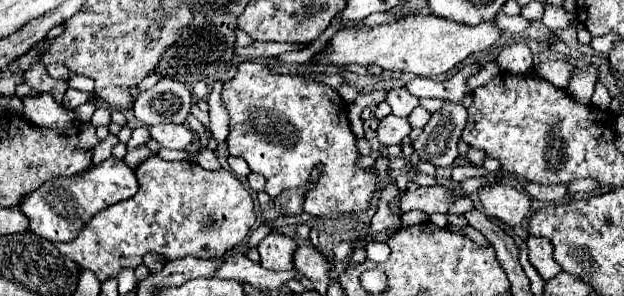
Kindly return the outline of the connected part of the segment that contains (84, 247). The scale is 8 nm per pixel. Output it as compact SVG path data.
M150 156L136 168L136 178L140 184L136 196L114 204L104 212L98 212L72 242L54 242L62 256L70 258L82 268L92 270L98 280L118 276L120 268L140 266L140 258L150 250L166 256L168 260L184 256L206 260L222 258L226 252L238 246L248 230L254 226L254 202L250 198L250 192L230 170L220 168L216 172L210 172L194 162L168 162L158 156Z

